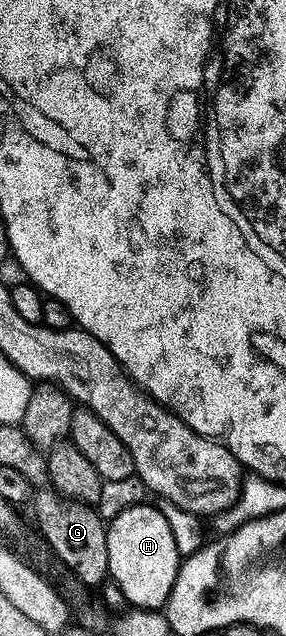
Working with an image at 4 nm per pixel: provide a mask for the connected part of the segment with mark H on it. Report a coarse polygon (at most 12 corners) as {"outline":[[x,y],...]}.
{"outline":[[157,505],[109,519],[109,577],[165,607],[180,555]]}

